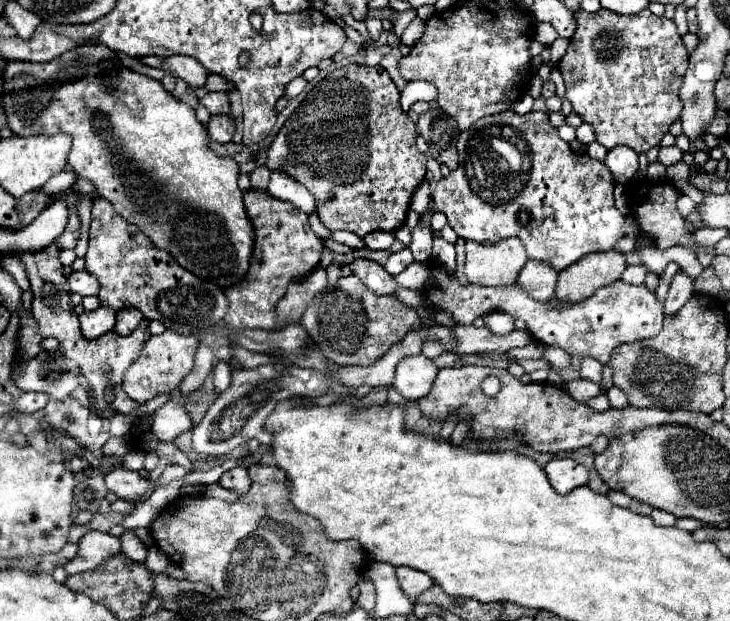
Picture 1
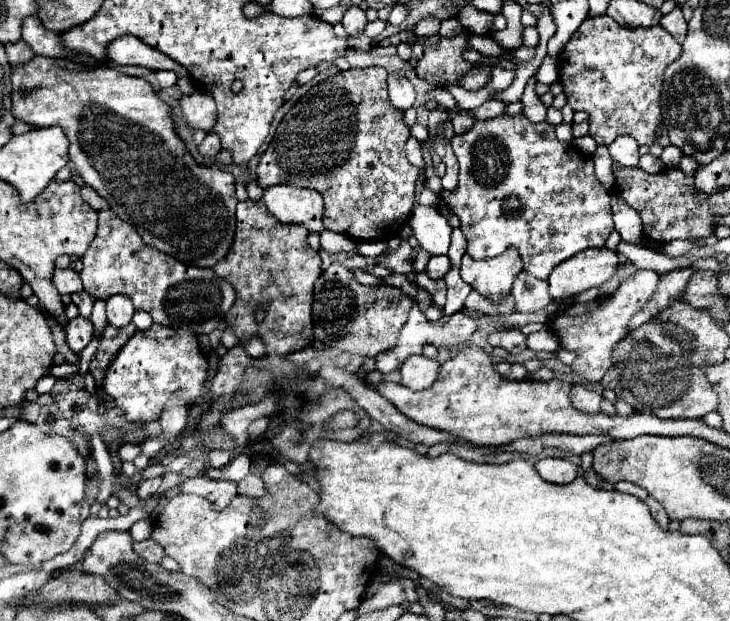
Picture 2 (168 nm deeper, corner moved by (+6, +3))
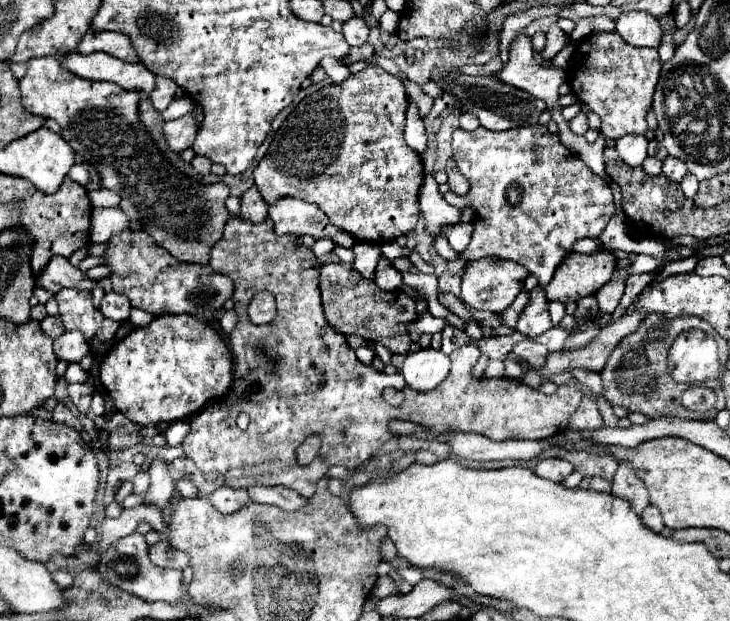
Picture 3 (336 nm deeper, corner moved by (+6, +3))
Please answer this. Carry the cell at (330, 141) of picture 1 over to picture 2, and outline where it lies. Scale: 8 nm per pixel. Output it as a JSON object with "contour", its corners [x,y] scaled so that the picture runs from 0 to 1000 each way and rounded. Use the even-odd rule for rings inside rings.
{"contour":[[[512,106],[512,110],[488,110],[488,113],[460,116],[458,122],[449,122],[447,129],[436,132],[433,138],[427,138],[395,177],[395,184],[386,190],[384,203],[378,206],[378,219],[373,222],[367,242],[356,251],[356,261],[353,261],[353,296],[359,296],[359,303],[375,300],[375,296],[397,296],[397,300],[436,306],[444,316],[444,367],[447,370],[466,374],[466,377],[474,377],[474,380],[488,383],[488,386],[532,386],[532,383],[542,380],[545,370],[551,370],[551,364],[559,357],[562,335],[567,335],[567,329],[570,329],[570,287],[573,287],[573,271],[567,264],[562,264],[559,254],[556,254],[553,232],[556,232],[556,222],[562,219],[562,209],[551,200],[551,177],[537,174],[537,167],[532,161],[529,126],[532,126],[532,116],[526,110]]]}

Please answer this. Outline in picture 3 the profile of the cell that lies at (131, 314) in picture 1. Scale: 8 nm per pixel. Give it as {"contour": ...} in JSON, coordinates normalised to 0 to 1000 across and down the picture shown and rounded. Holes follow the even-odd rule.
{"contour":[[[148,470],[137,486],[137,502],[142,506],[142,512],[151,515],[173,515],[178,509],[178,499],[178,483],[159,470]]]}

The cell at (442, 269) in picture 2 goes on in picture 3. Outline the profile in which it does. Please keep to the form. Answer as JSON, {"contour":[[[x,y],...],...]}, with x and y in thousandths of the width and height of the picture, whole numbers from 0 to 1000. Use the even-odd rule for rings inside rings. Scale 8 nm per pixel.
{"contour":[[[732,200],[718,206],[701,206],[690,213],[671,213],[666,206],[655,206],[649,213],[625,209],[622,213],[622,258],[627,274],[644,290],[644,309],[627,316],[614,308],[608,319],[614,329],[627,335],[649,332],[649,377],[641,399],[630,409],[630,419],[614,422],[614,435],[633,444],[633,425],[658,419],[666,412],[685,412],[688,419],[704,419],[715,425],[726,441],[732,441],[742,464],[756,451],[759,435],[773,419],[773,412],[784,403],[784,393],[792,383],[819,383],[830,367],[836,348],[841,345],[841,319],[836,296],[814,280],[786,245],[764,225],[764,219],[753,216],[748,203]]]}

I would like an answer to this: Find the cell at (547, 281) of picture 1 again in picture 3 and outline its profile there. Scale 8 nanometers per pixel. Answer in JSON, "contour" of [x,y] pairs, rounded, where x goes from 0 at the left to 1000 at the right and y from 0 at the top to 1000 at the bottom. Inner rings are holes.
{"contour":[[[734,461],[729,467],[726,490],[721,493],[721,499],[715,502],[715,509],[707,522],[707,531],[712,538],[729,544],[729,541],[745,538],[753,528],[756,528],[756,522],[753,522],[753,506],[751,506],[751,483],[745,477],[745,467]]]}

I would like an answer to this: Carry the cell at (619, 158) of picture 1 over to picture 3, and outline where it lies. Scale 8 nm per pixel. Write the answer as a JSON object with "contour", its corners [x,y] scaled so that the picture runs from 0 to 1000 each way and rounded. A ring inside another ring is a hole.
{"contour":[[[858,216],[844,229],[844,242],[860,267],[877,267],[888,251],[888,222],[879,216]]]}

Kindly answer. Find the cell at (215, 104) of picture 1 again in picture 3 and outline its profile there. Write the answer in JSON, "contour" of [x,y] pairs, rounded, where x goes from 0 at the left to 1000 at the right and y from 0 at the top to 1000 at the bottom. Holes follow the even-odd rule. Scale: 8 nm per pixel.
{"contour":[[[255,184],[244,193],[225,196],[225,203],[222,203],[222,216],[230,229],[230,238],[241,248],[249,248],[255,238],[260,238],[266,232],[268,213],[271,213],[271,206],[268,206],[263,184]]]}

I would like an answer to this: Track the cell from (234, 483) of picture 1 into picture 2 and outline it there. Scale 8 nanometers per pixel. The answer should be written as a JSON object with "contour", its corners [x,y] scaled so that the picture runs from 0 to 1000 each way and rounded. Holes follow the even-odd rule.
{"contour":[[[340,763],[334,773],[329,773],[326,779],[326,795],[337,795],[337,799],[359,799],[362,795],[362,779],[356,767]]]}

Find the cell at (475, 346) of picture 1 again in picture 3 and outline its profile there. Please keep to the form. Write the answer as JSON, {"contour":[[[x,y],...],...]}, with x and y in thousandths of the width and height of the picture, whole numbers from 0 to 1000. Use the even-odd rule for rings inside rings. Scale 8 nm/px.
{"contour":[[[718,544],[712,554],[704,557],[704,567],[710,576],[718,576],[723,580],[732,593],[742,593],[748,586],[748,576],[751,576],[751,560],[740,551],[732,551],[726,544]]]}

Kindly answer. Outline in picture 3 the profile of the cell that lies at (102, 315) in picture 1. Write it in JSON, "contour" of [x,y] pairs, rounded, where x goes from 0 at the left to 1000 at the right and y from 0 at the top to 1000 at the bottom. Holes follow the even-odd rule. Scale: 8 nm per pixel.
{"contour":[[[107,531],[88,535],[74,548],[74,570],[79,580],[88,580],[93,586],[110,583],[121,570],[121,551]]]}

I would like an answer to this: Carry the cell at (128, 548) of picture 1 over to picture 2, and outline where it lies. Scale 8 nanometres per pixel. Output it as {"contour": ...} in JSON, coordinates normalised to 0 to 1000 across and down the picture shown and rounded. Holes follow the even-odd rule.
{"contour":[[[197,870],[197,873],[184,873],[184,889],[195,895],[200,905],[219,905],[225,899],[225,886],[211,873],[211,870]]]}

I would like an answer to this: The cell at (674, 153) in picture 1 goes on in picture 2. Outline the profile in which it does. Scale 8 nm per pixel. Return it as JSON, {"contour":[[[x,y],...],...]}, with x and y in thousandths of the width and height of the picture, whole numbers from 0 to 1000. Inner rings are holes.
{"contour":[[[912,235],[904,258],[912,271],[929,271],[929,261],[934,254],[934,242],[929,235]]]}

